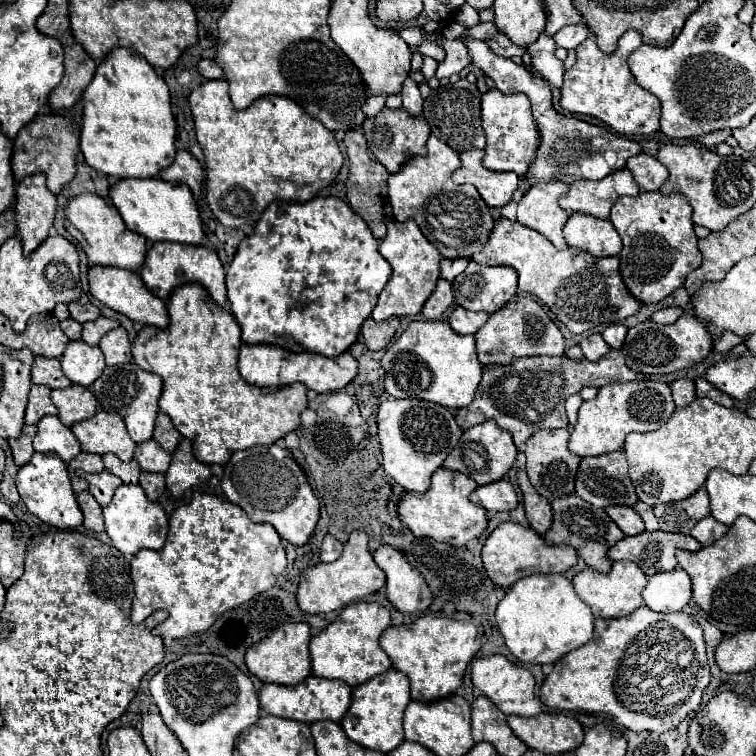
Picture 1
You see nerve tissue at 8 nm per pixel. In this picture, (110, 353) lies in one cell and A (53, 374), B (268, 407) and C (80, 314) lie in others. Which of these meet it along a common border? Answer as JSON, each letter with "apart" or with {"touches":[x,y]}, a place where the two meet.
{"A":"apart","B":{"touches":[131,351]},"C":"apart"}

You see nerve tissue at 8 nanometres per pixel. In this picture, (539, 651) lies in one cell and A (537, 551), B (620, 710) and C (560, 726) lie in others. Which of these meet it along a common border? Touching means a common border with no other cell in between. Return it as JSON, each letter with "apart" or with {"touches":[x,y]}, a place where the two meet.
{"A":{"touches":[534,573]},"B":{"touches":[579,646]},"C":"apart"}

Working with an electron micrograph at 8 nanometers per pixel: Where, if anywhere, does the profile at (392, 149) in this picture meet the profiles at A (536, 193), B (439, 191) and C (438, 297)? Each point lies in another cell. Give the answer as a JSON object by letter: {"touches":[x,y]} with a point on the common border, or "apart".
{"A":"apart","B":{"touches":[415,156]},"C":"apart"}

